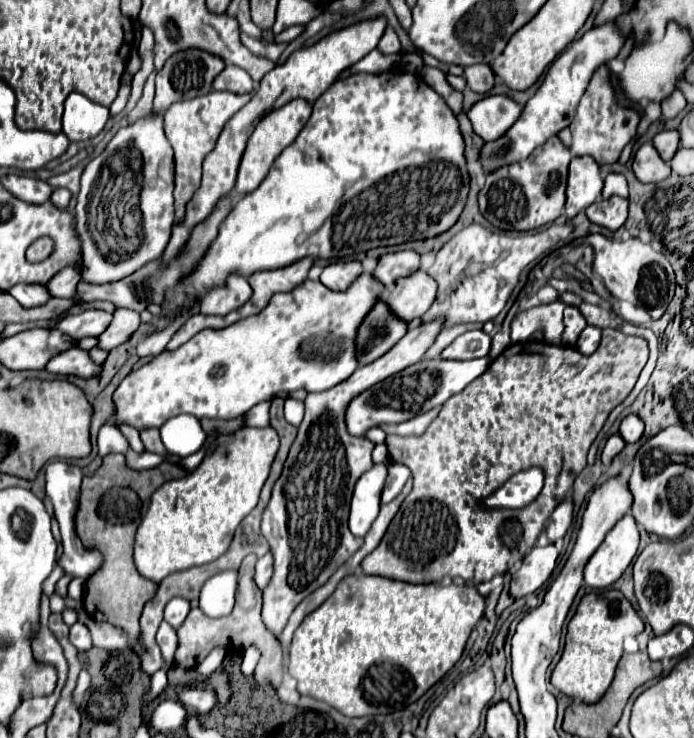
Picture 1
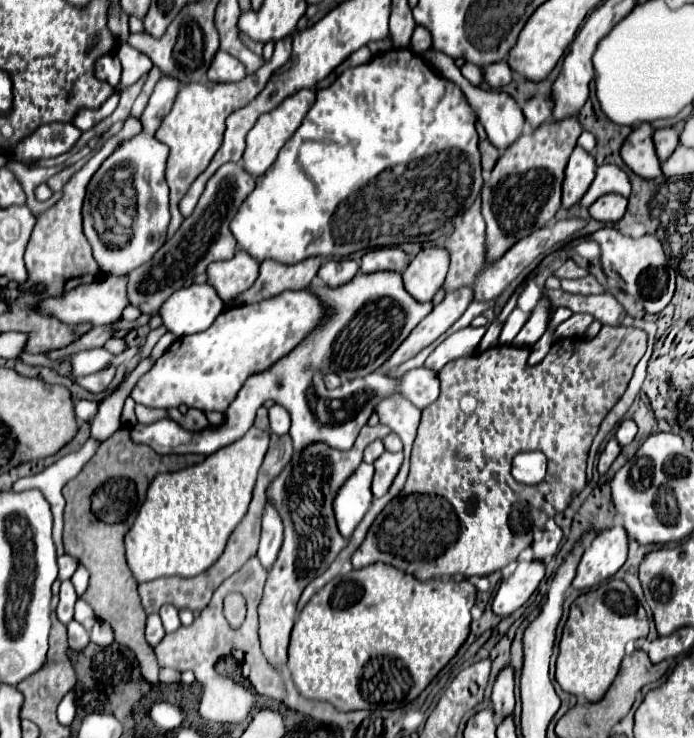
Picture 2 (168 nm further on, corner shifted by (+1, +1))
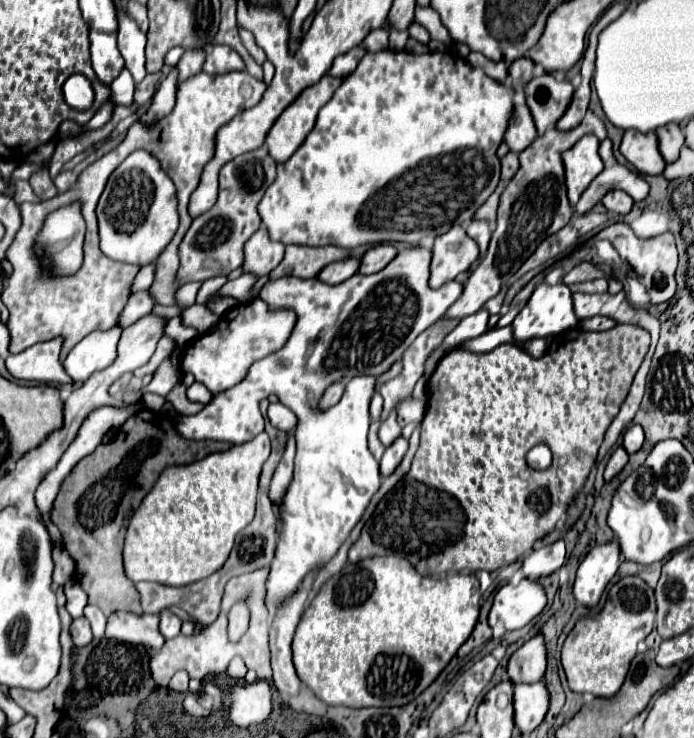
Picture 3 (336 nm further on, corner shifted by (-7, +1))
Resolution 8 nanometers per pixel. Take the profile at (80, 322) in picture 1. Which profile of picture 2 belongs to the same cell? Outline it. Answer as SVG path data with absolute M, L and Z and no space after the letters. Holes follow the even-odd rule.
M107 275L101 281L95 281L93 285L83 285L81 289L73 289L73 293L65 293L65 297L57 297L57 301L45 301L45 309L53 313L53 317L61 317L61 321L77 323L77 321L89 321L93 325L105 325L121 317L123 309L129 305L129 297L125 293L127 279L119 275Z

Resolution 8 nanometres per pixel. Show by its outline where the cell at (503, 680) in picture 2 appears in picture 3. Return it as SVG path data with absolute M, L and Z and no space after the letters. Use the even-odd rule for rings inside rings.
M535 635L511 655L507 663L507 679L513 681L513 685L537 683L545 673L545 665L547 665L545 657L547 653L545 653L543 637Z

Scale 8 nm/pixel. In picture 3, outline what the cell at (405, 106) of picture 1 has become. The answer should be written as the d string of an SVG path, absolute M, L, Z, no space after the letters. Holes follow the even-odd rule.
M377 51L367 53L357 69L345 77L341 87L335 91L331 101L319 111L317 123L313 131L305 137L305 141L299 145L299 149L289 157L289 161L277 165L277 177L265 191L259 211L261 211L261 223L265 225L271 241L281 241L283 245L309 245L309 247L325 247L325 245L337 245L341 249L355 249L361 245L377 245L377 243L393 243L393 241L405 241L405 243L419 243L421 239L433 235L441 235L453 225L461 225L465 221L471 221L475 211L483 205L483 201L493 193L499 181L499 157L497 157L497 145L503 141L503 133L509 121L513 109L511 101L511 89L501 87L497 81L489 79L479 67L471 67L467 61L461 61L455 53L407 53L407 51Z

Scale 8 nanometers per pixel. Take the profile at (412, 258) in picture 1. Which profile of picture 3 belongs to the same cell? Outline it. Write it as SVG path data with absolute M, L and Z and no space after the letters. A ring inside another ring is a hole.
M377 245L377 247L371 247L363 259L361 259L361 267L359 267L359 273L363 275L369 275L369 273L377 273L381 269L385 269L385 265L389 261L393 261L393 257L397 255L397 249L393 245Z

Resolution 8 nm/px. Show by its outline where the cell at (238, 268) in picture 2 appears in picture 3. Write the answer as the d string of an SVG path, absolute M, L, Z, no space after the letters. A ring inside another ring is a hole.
M261 227L247 243L245 243L245 259L243 273L253 273L257 279L267 277L273 267L277 267L283 259L285 245L275 243L267 237L267 231Z

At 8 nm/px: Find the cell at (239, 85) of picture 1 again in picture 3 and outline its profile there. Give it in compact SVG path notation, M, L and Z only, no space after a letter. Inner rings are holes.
M213 45L203 65L203 71L211 75L223 75L223 73L243 71L243 69L245 69L243 59L231 47L225 47L225 45Z

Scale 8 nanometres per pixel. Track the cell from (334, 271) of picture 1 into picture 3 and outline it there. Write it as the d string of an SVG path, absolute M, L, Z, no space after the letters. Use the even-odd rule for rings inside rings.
M343 259L343 261L335 261L331 265L327 265L319 275L317 279L321 279L323 283L343 283L347 281L349 277L353 277L357 271L359 271L359 261L357 259Z

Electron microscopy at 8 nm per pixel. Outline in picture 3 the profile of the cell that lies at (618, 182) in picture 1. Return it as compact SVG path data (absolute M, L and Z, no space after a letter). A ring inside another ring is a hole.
M613 165L613 167L605 167L595 179L593 185L589 185L589 189L585 189L585 193L581 195L581 201L575 205L577 213L583 215L587 211L591 211L591 207L595 203L601 201L601 197L607 191L613 189L621 189L627 195L631 195L635 201L641 201L647 197L649 193L649 185L645 183L645 179L639 173L629 171L623 165Z

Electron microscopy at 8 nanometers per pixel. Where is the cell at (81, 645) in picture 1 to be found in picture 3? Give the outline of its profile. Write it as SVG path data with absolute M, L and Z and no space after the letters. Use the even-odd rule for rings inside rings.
M85 617L73 619L73 623L71 623L71 637L73 637L75 647L85 647L85 645L89 645L89 641L93 641L93 633L91 633L89 621Z

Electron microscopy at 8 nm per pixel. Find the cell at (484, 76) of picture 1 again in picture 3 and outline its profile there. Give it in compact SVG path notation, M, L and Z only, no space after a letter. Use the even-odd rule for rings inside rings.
M517 59L513 61L513 65L509 65L509 77L513 81L515 91L521 91L531 81L531 71L533 71L531 59Z

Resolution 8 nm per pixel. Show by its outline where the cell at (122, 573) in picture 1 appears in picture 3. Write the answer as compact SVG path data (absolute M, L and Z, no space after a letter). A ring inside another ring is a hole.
M143 409L135 415L137 417L131 417L119 427L111 443L101 443L93 455L87 455L73 467L51 511L51 519L63 535L63 545L77 563L77 581L89 595L89 603L97 605L105 615L113 611L143 615L139 593L125 577L123 541L131 513L137 511L145 495L153 489L161 471L171 465L193 463L209 453L231 447L229 443L217 441L181 441L175 433L173 417L165 411Z

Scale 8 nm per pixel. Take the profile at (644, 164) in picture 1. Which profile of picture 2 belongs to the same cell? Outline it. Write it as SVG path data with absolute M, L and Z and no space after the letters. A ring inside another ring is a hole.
M639 123L633 127L621 145L621 159L643 179L655 179L661 175L661 163L653 147L653 127L649 123Z

